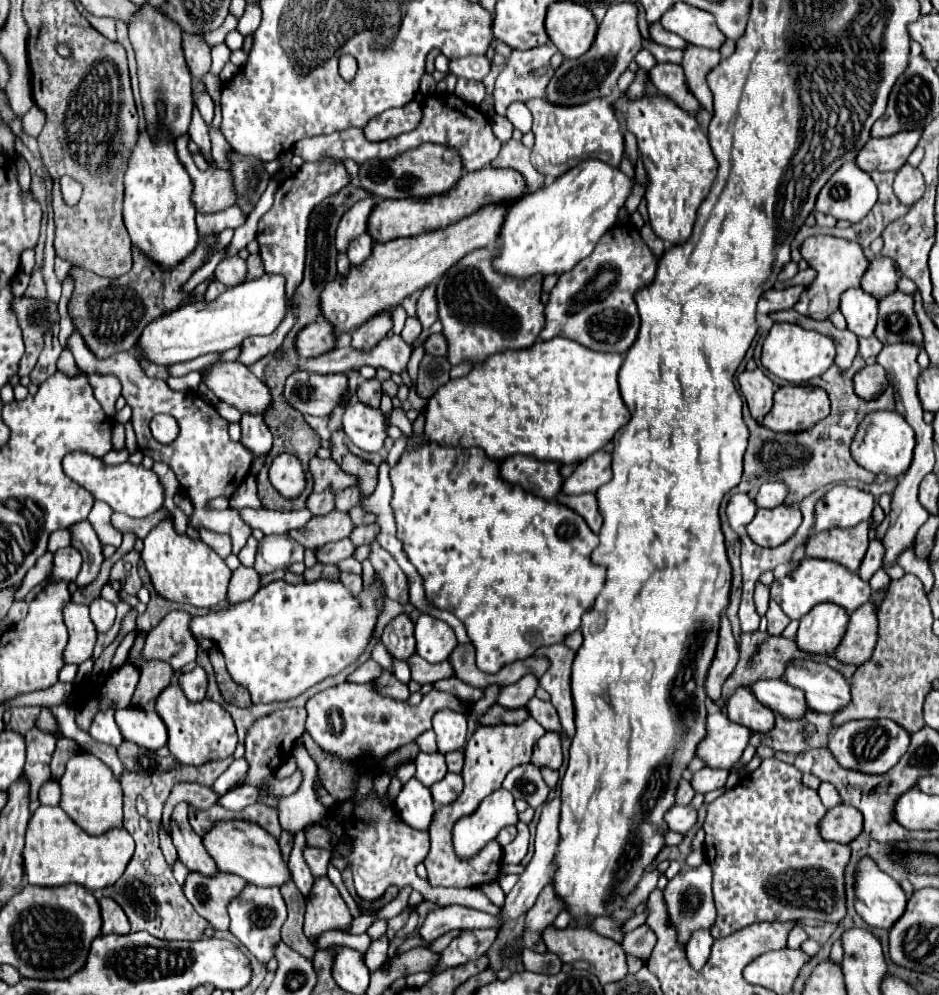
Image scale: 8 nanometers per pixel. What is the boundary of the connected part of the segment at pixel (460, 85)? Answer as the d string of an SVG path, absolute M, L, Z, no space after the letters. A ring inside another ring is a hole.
M458 79L456 83L456 91L454 91L456 97L460 97L462 101L466 103L472 103L472 105L480 105L486 97L486 91L484 91L484 85L480 81L468 81L468 79Z

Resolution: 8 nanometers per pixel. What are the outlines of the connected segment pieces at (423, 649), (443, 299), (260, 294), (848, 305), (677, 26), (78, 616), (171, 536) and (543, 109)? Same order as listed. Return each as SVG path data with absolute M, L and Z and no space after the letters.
M422 613L416 621L416 653L430 663L444 661L458 645L452 627L428 613Z
M476 249L460 259L448 273L438 281L438 313L444 325L442 333L448 339L448 359L452 365L468 359L474 365L482 363L488 355L498 353L500 349L526 349L536 339L540 329L544 327L544 305L540 303L540 287L542 277L528 277L524 281L514 277L500 277L494 273L492 265L492 249Z
M262 275L260 279L236 285L226 289L214 301L202 301L178 307L166 315L160 315L152 325L144 329L136 351L142 359L154 365L174 365L192 361L200 355L214 351L228 351L240 345L246 337L252 335L270 335L286 313L286 293L284 277L280 275Z
M848 289L840 297L840 311L848 321L848 329L858 337L872 337L878 321L878 299L862 289Z
M676 1L672 11L664 13L660 23L666 31L672 31L700 47L718 49L724 41L724 35L718 31L714 17L708 11L696 9L688 3Z
M70 601L70 605L64 605L64 623L70 633L68 645L64 649L64 661L80 665L92 655L96 643L96 627L90 621L88 607Z
M166 511L166 517L144 539L140 557L150 573L154 589L170 601L210 609L226 597L232 571L226 567L224 559L220 559L204 541L192 539L186 533L178 533L174 515L170 511Z
M532 99L526 105L534 115L532 131L536 135L532 165L542 175L558 179L586 159L600 159L608 165L620 167L624 155L624 133L608 99L592 99L576 107L554 107L544 99Z

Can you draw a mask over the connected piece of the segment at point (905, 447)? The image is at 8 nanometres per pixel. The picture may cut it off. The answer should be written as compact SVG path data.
M874 411L870 413L858 427L852 439L852 457L868 471L878 477L902 477L912 465L912 453L916 447L914 431L906 423L906 419L896 411Z

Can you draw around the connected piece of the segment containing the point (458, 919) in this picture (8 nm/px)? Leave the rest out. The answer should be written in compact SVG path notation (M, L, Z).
M450 905L430 911L420 927L420 935L424 941L432 941L450 929L490 929L492 925L496 925L496 917L490 913L462 905Z

